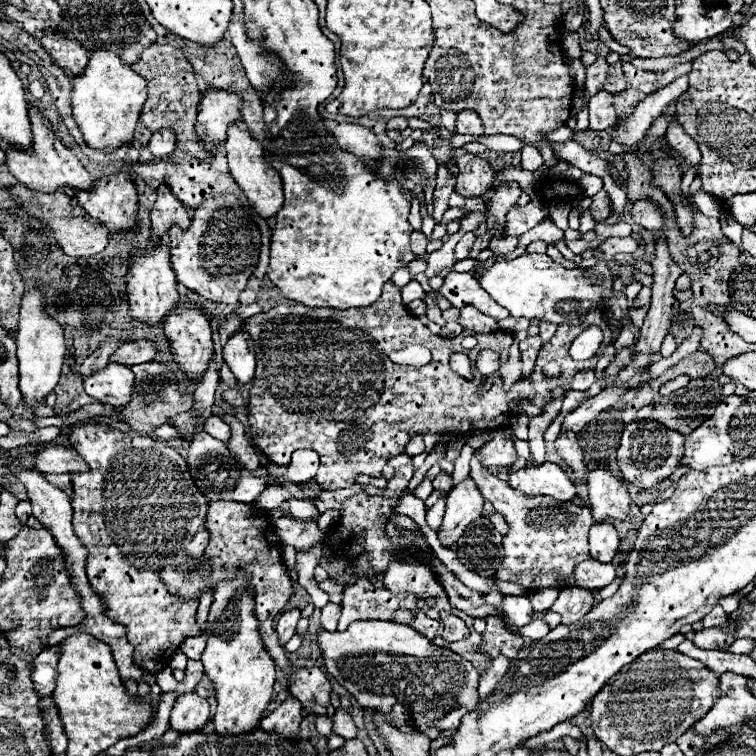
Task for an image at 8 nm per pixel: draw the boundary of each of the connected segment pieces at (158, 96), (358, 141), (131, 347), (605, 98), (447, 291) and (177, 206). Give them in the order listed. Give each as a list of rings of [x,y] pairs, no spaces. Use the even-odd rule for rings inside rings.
[[[152,43],[152,47],[146,47],[140,55],[140,59],[132,65],[136,73],[140,73],[148,83],[148,99],[142,107],[140,119],[142,123],[154,133],[160,129],[172,129],[176,135],[176,149],[200,159],[212,163],[214,151],[198,139],[198,133],[194,129],[196,125],[196,111],[200,103],[200,91],[196,85],[196,77],[192,73],[192,65],[186,61],[182,51],[172,45],[158,45]]]
[[[332,123],[328,131],[332,131],[332,137],[338,141],[338,145],[344,151],[356,157],[376,159],[376,155],[382,155],[376,135],[366,127],[352,125],[352,123]]]
[[[138,339],[138,341],[128,341],[122,343],[120,349],[116,349],[116,353],[110,357],[110,361],[122,363],[122,365],[138,365],[138,363],[146,363],[146,361],[154,361],[158,355],[158,345],[150,339]]]
[[[598,91],[588,107],[590,107],[590,129],[610,129],[616,125],[618,115],[614,107],[614,97],[618,93],[608,93],[608,91]]]
[[[451,271],[445,277],[439,291],[450,301],[453,307],[458,309],[470,304],[476,307],[478,311],[482,311],[482,313],[490,313],[492,303],[496,303],[480,287],[480,281],[471,272],[459,273]]]
[[[162,183],[158,187],[158,199],[152,207],[150,213],[152,219],[152,237],[162,239],[164,233],[168,233],[168,229],[176,223],[182,229],[188,227],[190,217],[188,217],[188,209],[184,207],[184,203],[168,189],[166,183]]]

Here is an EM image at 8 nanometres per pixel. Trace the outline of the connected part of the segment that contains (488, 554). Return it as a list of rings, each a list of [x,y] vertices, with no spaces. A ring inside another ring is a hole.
[[[488,517],[472,521],[464,535],[456,543],[456,555],[462,565],[470,571],[480,573],[482,577],[494,577],[500,565],[502,553],[502,535],[494,529]]]

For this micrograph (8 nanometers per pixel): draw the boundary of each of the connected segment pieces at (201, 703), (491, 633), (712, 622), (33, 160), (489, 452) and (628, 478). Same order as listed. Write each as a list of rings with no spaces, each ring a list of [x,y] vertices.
[[[184,693],[176,699],[176,705],[170,715],[170,727],[182,733],[200,731],[206,719],[208,719],[208,701],[198,693]]]
[[[488,615],[486,617],[486,631],[482,633],[482,643],[478,651],[488,657],[506,655],[508,659],[516,659],[518,649],[524,645],[524,637],[512,631],[502,615]]]
[[[716,605],[708,615],[706,615],[706,619],[702,621],[704,623],[704,627],[716,627],[716,625],[722,625],[724,621],[726,621],[726,613],[724,613],[724,609],[720,607],[720,605]]]
[[[36,105],[28,109],[30,113],[30,123],[32,123],[32,147],[30,151],[22,151],[18,147],[8,147],[6,149],[6,167],[8,171],[24,183],[32,191],[40,193],[54,193],[58,187],[74,187],[74,189],[92,189],[92,177],[76,157],[76,153],[66,147],[58,133],[54,131],[52,123],[40,113]]]
[[[496,431],[494,439],[490,439],[488,443],[484,443],[474,453],[482,461],[484,467],[492,467],[492,465],[506,467],[506,465],[512,465],[514,459],[516,459],[516,451],[512,447],[512,441],[502,431]]]
[[[632,421],[624,427],[618,447],[618,469],[626,483],[638,489],[650,489],[670,477],[684,457],[684,437],[678,431],[666,429],[656,421]]]

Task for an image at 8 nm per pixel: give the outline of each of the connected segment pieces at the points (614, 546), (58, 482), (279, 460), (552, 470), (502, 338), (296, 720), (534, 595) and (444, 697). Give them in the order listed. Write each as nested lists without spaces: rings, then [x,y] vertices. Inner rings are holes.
[[[594,523],[590,527],[590,555],[598,561],[612,561],[618,551],[618,531],[612,523]]]
[[[50,475],[48,481],[56,487],[60,487],[62,491],[66,491],[68,495],[72,495],[72,477],[70,475]]]
[[[388,281],[384,285],[384,295],[368,307],[360,309],[310,309],[306,305],[294,303],[294,305],[278,305],[266,313],[258,313],[244,321],[244,329],[250,333],[254,347],[256,347],[256,381],[254,383],[260,393],[250,393],[250,433],[256,439],[256,445],[262,449],[262,453],[276,465],[288,465],[290,457],[300,447],[310,447],[320,455],[322,461],[322,489],[342,489],[354,485],[354,477],[358,473],[380,477],[382,467],[386,461],[398,453],[404,451],[406,443],[416,433],[466,433],[472,429],[496,429],[508,425],[508,417],[516,413],[516,403],[520,399],[536,399],[536,405],[544,403],[548,399],[546,391],[552,387],[570,389],[570,383],[574,375],[582,369],[594,369],[598,357],[592,357],[588,361],[574,361],[568,355],[568,349],[572,345],[572,339],[576,339],[584,329],[588,329],[590,323],[584,321],[580,327],[570,325],[558,325],[554,337],[542,345],[542,351],[537,356],[530,385],[514,385],[512,391],[502,391],[502,387],[492,387],[490,391],[476,393],[476,385],[484,379],[478,371],[474,371],[472,379],[464,379],[450,371],[448,359],[456,351],[464,351],[460,341],[464,337],[458,335],[454,339],[446,339],[440,335],[432,335],[428,327],[424,327],[416,317],[410,317],[406,307],[400,303],[400,287]],[[414,343],[424,343],[432,351],[432,359],[424,367],[408,367],[408,365],[396,365],[390,361],[388,353],[396,349],[404,349]],[[546,357],[546,363],[556,361],[564,369],[558,377],[546,377],[542,373],[542,363]]]
[[[544,463],[538,467],[526,465],[524,469],[510,473],[508,483],[526,495],[550,495],[558,501],[572,501],[578,497],[576,485],[570,481],[560,465]]]
[[[464,331],[466,335],[474,335],[476,339],[478,339],[478,345],[476,345],[476,349],[472,349],[472,351],[468,351],[468,357],[474,361],[476,359],[476,355],[478,355],[478,351],[482,351],[482,349],[492,349],[492,351],[496,351],[498,355],[500,355],[500,359],[502,359],[502,363],[506,361],[506,351],[508,351],[508,347],[512,345],[512,337],[508,335],[508,333],[504,333],[504,331],[494,331],[494,333],[484,333],[484,335],[476,335],[476,333],[472,333],[472,331]]]
[[[290,693],[270,715],[260,721],[260,727],[266,731],[276,731],[280,735],[298,735],[302,721],[300,701]]]
[[[544,589],[544,591],[532,591],[530,593],[530,601],[532,601],[532,607],[536,611],[548,611],[550,605],[554,603],[554,597],[556,597],[558,589]]]
[[[356,621],[346,631],[322,631],[318,643],[326,671],[366,709],[380,709],[388,715],[394,703],[402,703],[414,713],[448,711],[454,707],[476,707],[478,679],[476,667],[458,653],[434,645],[410,625],[394,621]]]

